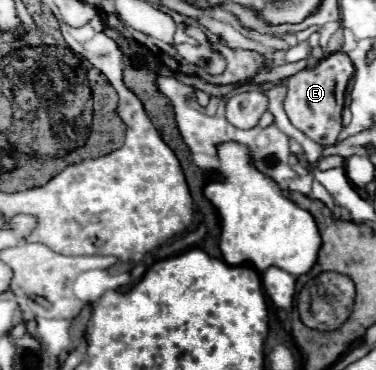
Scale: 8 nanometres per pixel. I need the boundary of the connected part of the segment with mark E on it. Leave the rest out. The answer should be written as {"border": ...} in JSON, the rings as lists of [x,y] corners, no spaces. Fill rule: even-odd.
{"border":[[[334,52],[322,58],[314,68],[304,68],[288,78],[288,96],[284,98],[284,110],[290,122],[320,146],[336,146],[342,132],[344,96],[350,78],[356,74],[356,66],[346,52]]]}

